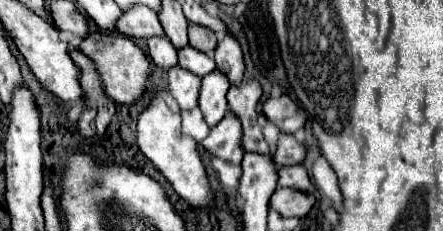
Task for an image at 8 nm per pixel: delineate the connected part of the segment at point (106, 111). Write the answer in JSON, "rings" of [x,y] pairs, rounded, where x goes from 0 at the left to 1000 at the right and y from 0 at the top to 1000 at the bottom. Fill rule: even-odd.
{"rings":[[[156,199],[156,242],[183,294],[183,364],[196,450],[196,476],[178,511],[178,580],[196,606],[210,589],[233,589],[246,519],[260,502],[260,442],[237,407],[210,260],[196,251],[174,199]]]}

